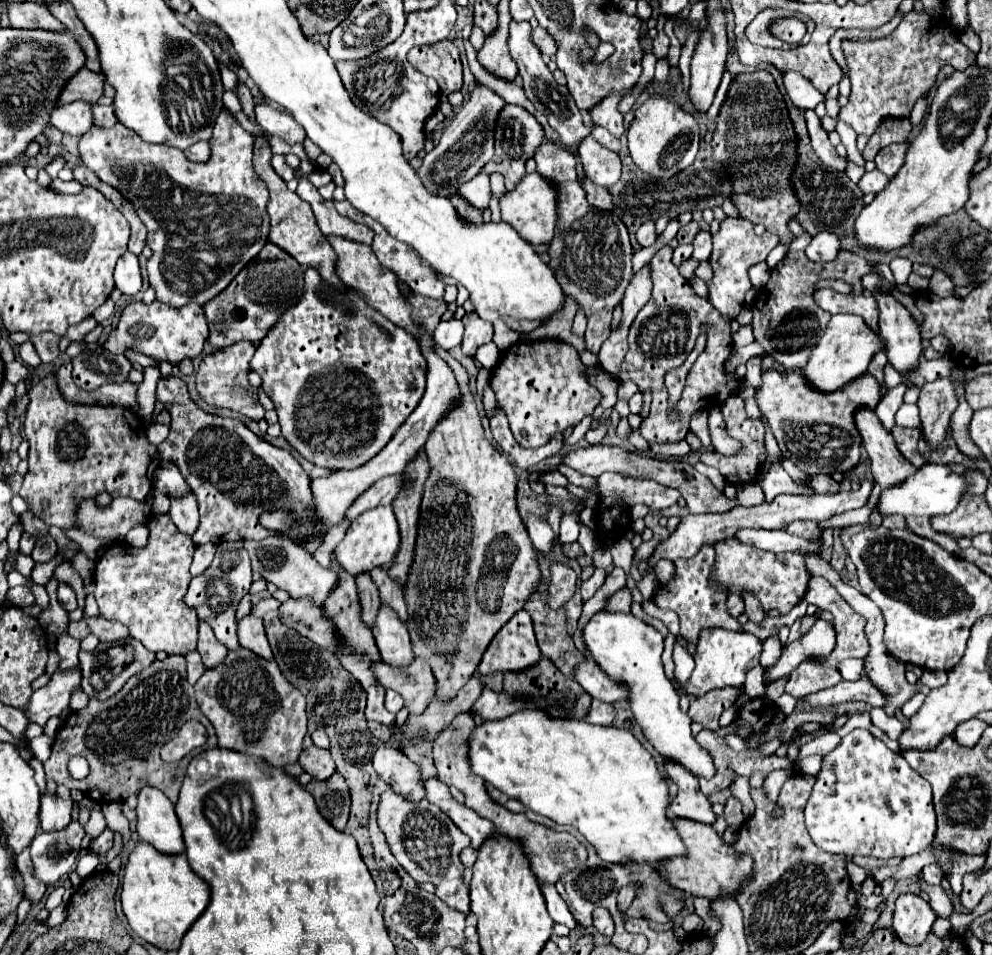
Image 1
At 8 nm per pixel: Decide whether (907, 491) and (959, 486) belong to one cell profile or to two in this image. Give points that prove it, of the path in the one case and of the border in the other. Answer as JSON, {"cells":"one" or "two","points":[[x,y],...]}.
{"cells":"one","points":[[956,486]]}

